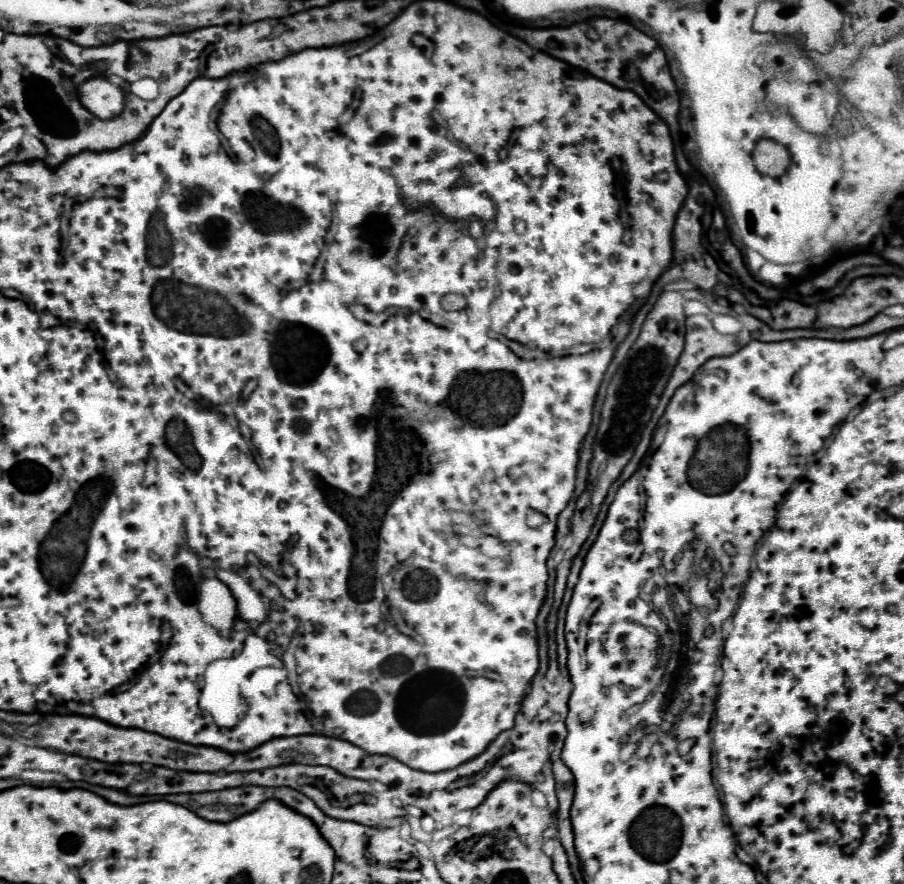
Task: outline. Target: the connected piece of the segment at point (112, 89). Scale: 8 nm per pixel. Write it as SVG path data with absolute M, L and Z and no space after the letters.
M91 78L79 88L83 106L99 120L111 120L123 110L125 94L119 86L109 84L105 78Z

